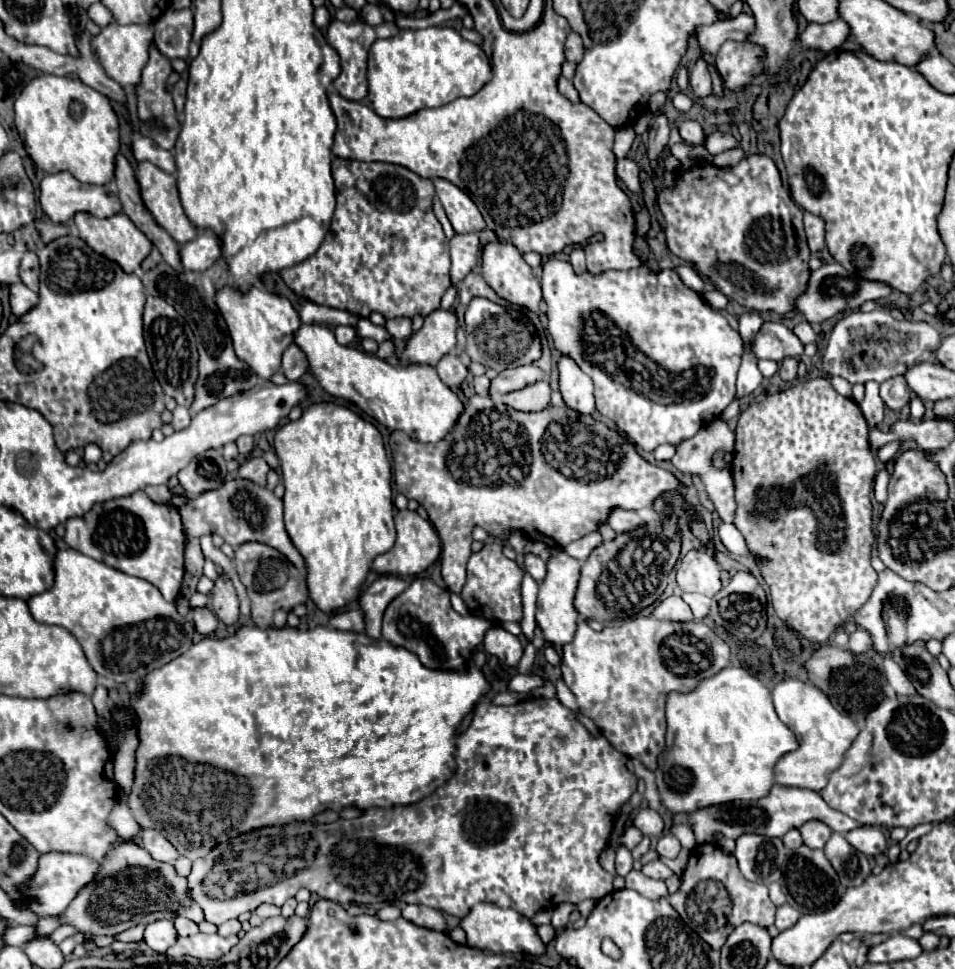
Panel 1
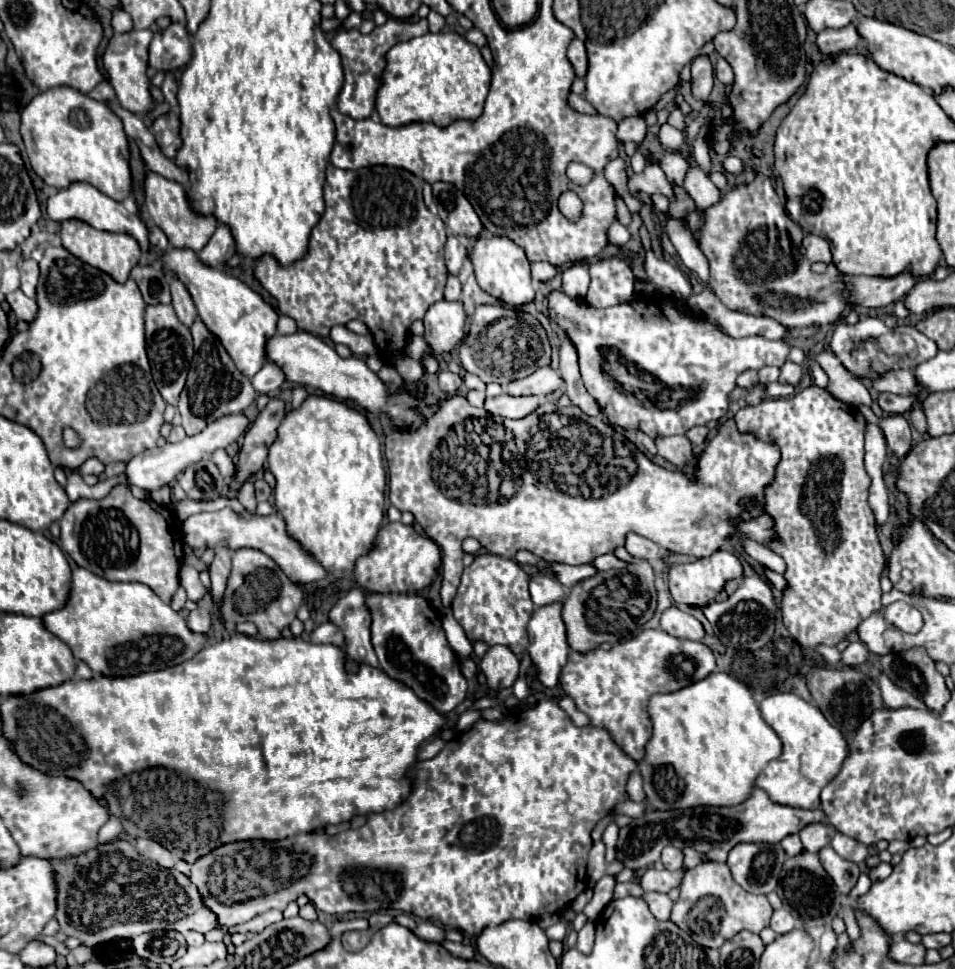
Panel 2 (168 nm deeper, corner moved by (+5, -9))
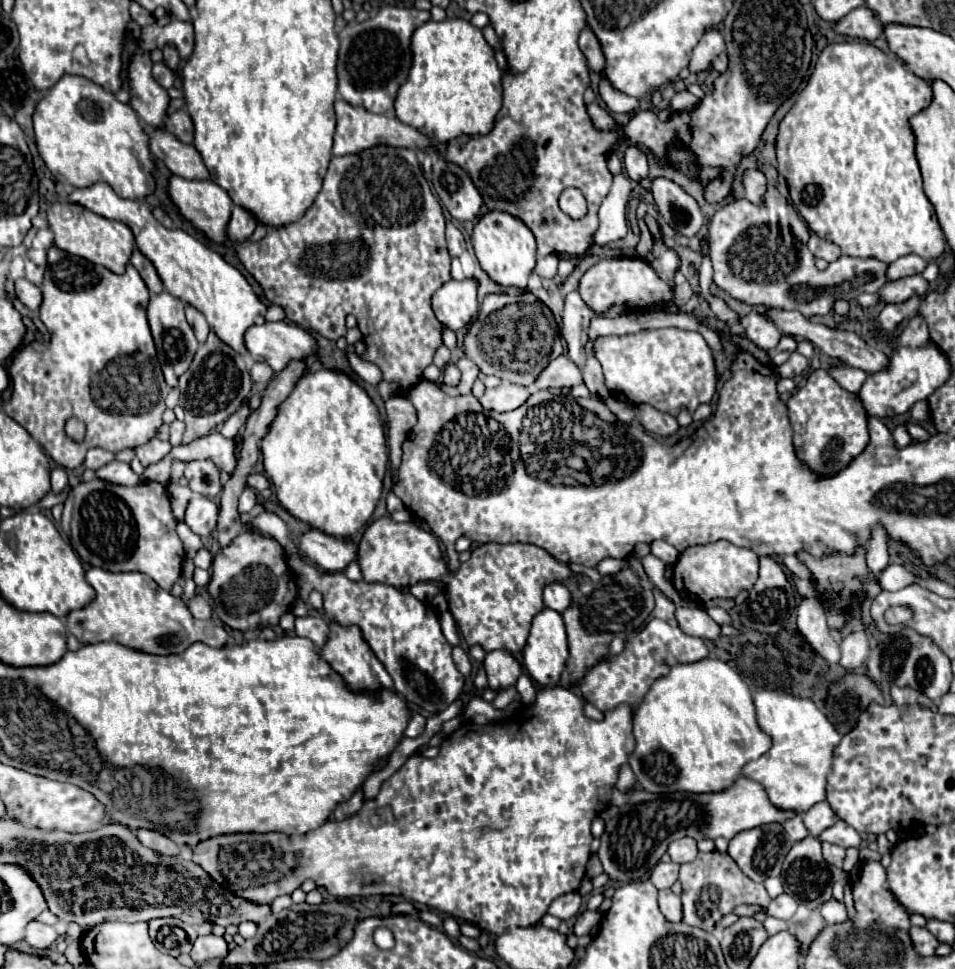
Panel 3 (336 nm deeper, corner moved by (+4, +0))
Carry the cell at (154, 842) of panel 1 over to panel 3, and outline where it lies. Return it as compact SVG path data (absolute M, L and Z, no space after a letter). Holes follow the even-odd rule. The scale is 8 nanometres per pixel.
M137 829L135 835L145 847L149 847L149 849L161 853L161 855L177 855L179 853L177 845L169 837L165 837L163 833L155 833L155 831L149 831L149 829Z

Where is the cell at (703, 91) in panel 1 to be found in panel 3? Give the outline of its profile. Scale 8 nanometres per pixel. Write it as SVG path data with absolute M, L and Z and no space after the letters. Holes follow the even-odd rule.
M711 29L703 35L703 39L697 43L697 47L693 49L691 61L689 61L689 71L693 73L701 73L707 71L713 63L713 59L725 49L723 37L717 29Z

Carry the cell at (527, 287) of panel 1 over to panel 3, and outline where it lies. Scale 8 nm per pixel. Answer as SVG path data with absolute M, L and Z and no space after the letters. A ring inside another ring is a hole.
M487 213L483 215L471 235L475 255L481 263L481 269L499 285L505 287L527 287L527 279L535 269L535 237L533 233L509 213Z

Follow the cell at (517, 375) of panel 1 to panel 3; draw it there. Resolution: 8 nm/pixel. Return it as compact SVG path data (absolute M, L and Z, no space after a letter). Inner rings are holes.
M559 355L539 373L533 385L537 389L563 389L563 387L573 387L579 383L583 383L581 371L565 355Z

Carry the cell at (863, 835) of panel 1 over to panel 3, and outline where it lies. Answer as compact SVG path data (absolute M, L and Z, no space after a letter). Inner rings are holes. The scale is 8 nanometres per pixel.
M837 821L833 827L825 829L819 837L821 841L829 841L829 843L835 843L843 849L849 849L849 847L859 847L861 845L861 837L855 829L851 829L847 823L843 821Z

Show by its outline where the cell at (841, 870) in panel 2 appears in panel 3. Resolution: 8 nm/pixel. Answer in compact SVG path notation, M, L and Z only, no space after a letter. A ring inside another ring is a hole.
M823 843L823 857L827 863L841 867L845 861L845 849L839 845L833 845L833 843Z

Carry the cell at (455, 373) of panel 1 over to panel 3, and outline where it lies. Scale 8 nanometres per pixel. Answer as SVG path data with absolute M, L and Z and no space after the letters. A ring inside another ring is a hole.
M447 363L447 367L443 369L443 383L457 385L459 383L459 377L461 377L461 373L459 373L457 365L455 363Z

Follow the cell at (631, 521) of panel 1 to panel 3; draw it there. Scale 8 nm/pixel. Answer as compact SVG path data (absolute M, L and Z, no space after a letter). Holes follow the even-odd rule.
M651 541L649 547L651 547L651 553L653 553L655 557L659 557L659 559L661 559L663 563L667 563L667 565L673 565L673 563L677 561L677 557L679 557L677 549L671 547L671 545L665 543L665 541Z

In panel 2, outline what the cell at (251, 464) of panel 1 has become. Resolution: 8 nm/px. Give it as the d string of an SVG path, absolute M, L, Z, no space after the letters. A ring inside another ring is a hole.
M246 482L238 494L238 500L240 504L246 508L248 514L254 514L256 512L256 498L254 498L254 486L252 482Z

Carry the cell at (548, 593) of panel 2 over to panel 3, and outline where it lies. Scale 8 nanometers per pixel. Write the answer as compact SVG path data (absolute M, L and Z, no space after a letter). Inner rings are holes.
M549 583L543 589L543 601L545 601L545 607L551 607L551 609L563 613L567 609L567 605L571 603L571 595L563 583Z

